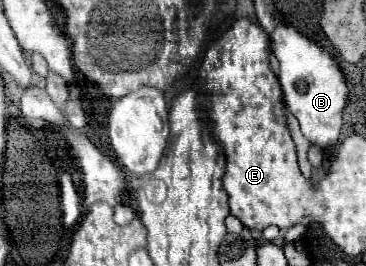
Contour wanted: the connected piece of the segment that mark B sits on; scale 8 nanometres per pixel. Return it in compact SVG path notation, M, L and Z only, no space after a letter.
M287 23L278 25L271 34L271 50L279 60L279 82L283 88L285 104L291 114L299 120L303 136L321 148L333 146L339 140L343 126L343 108L347 100L347 84L337 62L313 40L301 36Z

